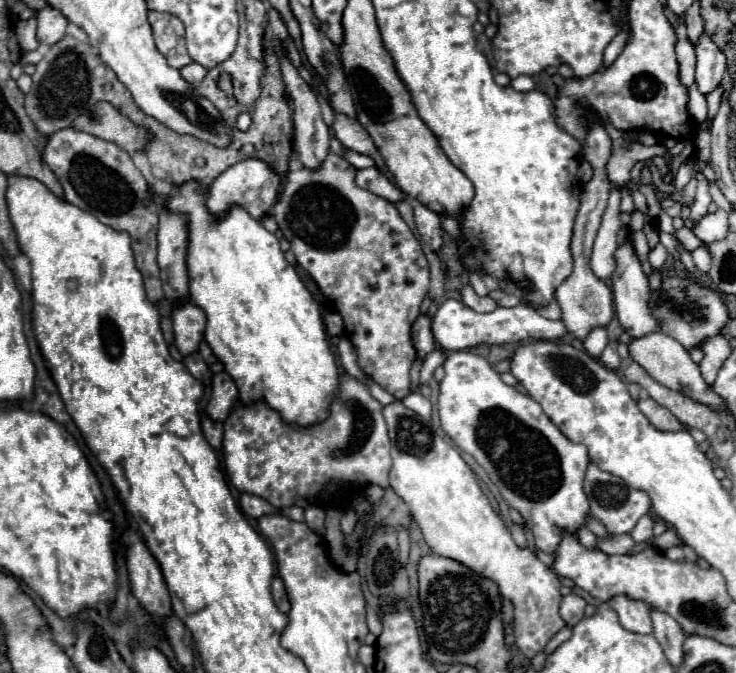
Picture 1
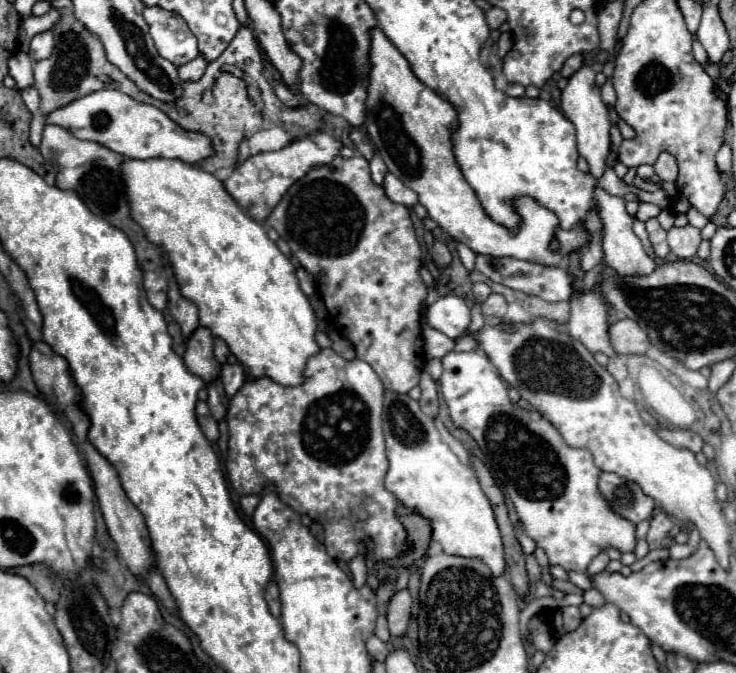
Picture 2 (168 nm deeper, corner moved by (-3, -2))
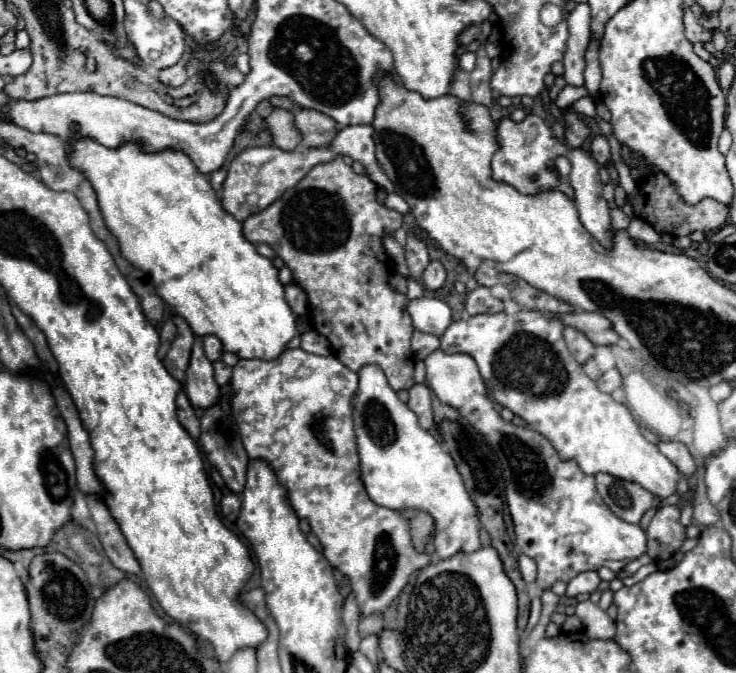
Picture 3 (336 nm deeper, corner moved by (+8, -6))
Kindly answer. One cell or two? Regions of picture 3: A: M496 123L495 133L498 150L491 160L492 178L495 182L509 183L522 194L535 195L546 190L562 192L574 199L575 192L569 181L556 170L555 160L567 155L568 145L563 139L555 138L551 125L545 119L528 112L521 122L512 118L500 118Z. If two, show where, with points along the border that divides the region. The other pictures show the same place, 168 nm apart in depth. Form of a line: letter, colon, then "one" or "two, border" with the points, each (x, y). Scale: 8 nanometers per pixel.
A: one

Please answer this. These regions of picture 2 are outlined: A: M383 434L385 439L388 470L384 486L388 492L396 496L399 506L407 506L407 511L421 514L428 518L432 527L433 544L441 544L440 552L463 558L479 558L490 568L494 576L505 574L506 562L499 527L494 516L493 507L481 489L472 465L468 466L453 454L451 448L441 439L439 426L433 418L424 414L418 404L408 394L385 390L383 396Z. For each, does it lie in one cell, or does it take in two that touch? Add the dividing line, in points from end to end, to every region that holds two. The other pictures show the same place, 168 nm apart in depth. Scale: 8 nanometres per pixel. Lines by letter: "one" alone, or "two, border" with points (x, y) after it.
A: one

